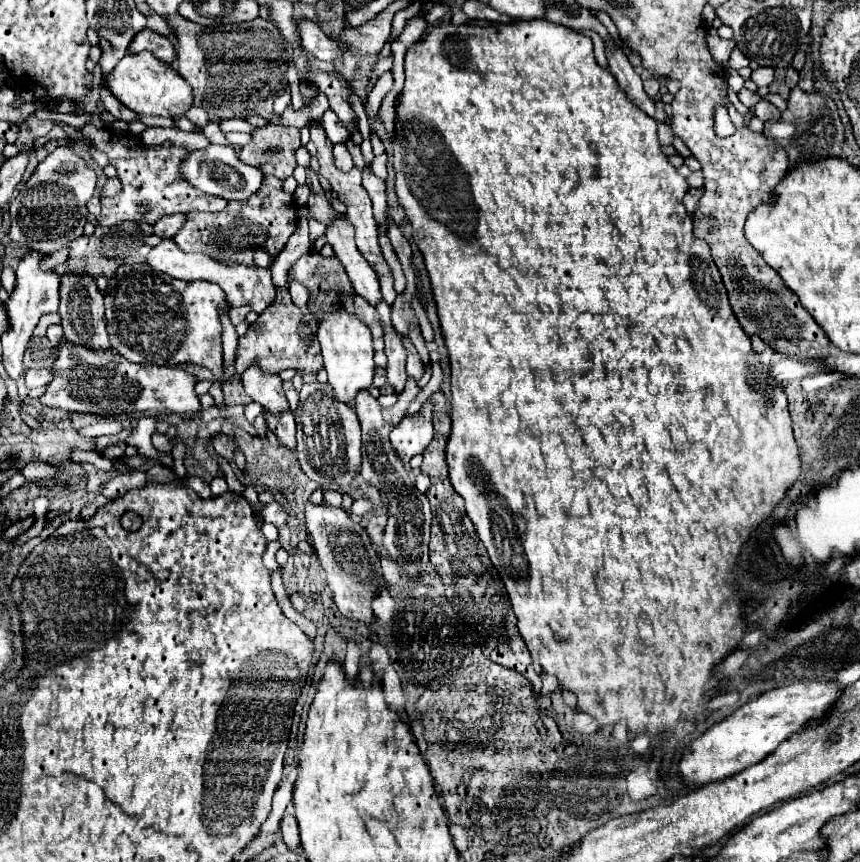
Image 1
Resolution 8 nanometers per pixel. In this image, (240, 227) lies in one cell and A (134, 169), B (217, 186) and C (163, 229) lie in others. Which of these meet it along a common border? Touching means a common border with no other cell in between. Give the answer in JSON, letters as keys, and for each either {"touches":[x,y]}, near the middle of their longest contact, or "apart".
{"A":{"touches":[208,211]},"B":{"touches":[251,195]},"C":{"touches":[182,226]}}

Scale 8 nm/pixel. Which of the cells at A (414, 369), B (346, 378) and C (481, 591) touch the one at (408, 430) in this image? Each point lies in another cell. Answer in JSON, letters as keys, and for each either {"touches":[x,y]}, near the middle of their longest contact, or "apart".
{"A":"apart","B":"apart","C":{"touches":[432,425]}}

